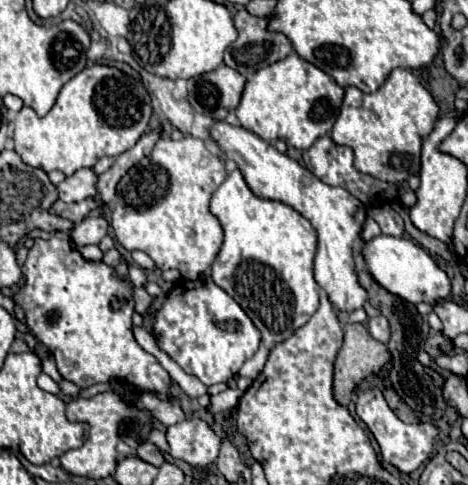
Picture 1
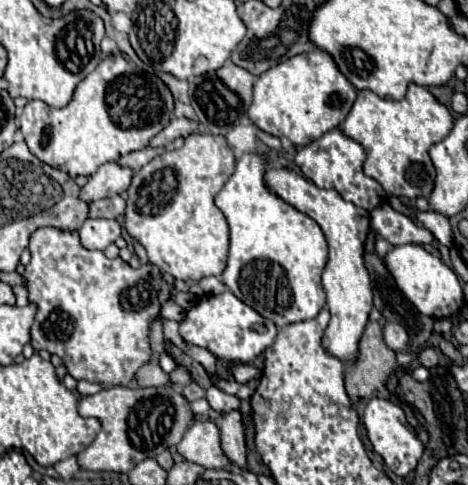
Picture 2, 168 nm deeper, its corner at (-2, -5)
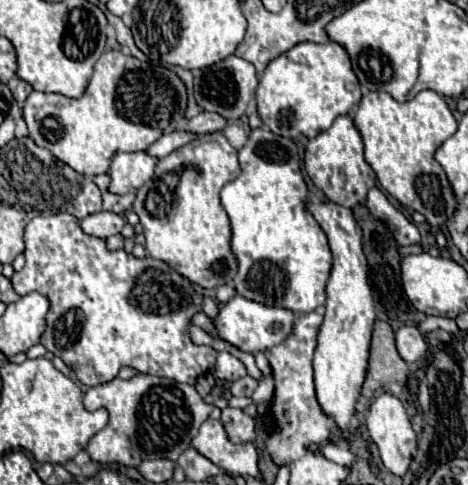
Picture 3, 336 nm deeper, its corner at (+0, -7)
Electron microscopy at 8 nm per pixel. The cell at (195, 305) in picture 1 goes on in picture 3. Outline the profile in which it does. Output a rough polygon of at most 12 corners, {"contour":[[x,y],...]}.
{"contour":[[235,295],[211,319],[245,353],[285,341],[291,311]]}

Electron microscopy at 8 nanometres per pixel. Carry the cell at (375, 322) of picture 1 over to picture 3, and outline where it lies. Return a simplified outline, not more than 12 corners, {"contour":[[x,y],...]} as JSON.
{"contour":[[415,325],[395,331],[397,351],[403,361],[419,361],[427,343]]}

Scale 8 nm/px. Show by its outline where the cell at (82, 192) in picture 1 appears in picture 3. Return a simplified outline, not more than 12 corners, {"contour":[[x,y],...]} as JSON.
{"contour":[[145,151],[115,155],[109,193],[135,193],[157,159]]}

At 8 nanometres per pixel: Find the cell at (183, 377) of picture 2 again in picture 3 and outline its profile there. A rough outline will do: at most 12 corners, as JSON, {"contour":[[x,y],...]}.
{"contour":[[29,221],[17,295],[83,385],[121,367],[195,385],[215,349],[167,263]]}

